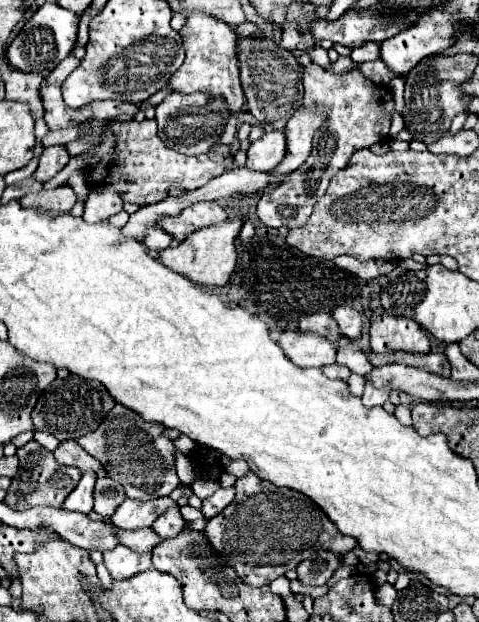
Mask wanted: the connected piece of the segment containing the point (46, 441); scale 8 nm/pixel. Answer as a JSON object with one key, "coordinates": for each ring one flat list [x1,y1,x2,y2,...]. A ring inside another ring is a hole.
{"coordinates":[[35,430,33,434,35,434,35,440,37,440,43,448,47,448,47,450,51,450,51,452,59,446,59,440,57,440,55,436,47,434,47,432,37,432,37,430]]}

